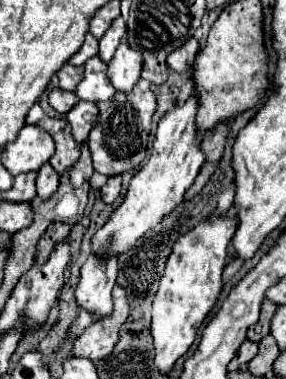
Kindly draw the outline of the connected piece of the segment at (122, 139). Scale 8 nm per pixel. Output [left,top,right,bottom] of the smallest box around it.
[88,86,156,204]

